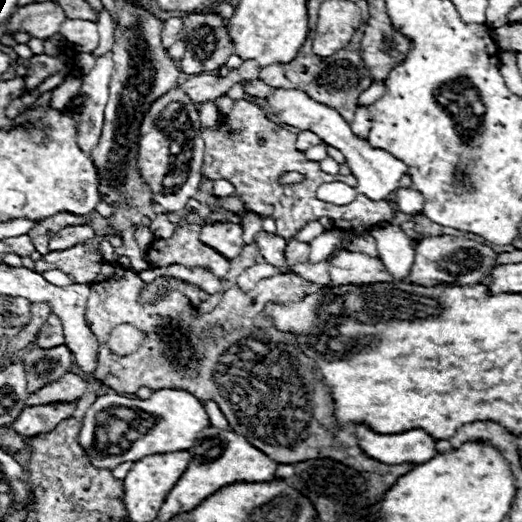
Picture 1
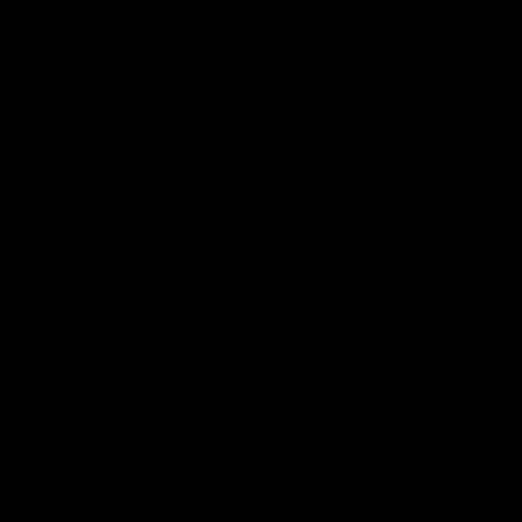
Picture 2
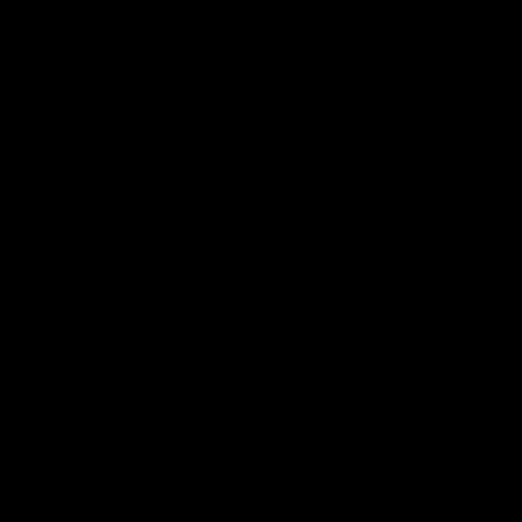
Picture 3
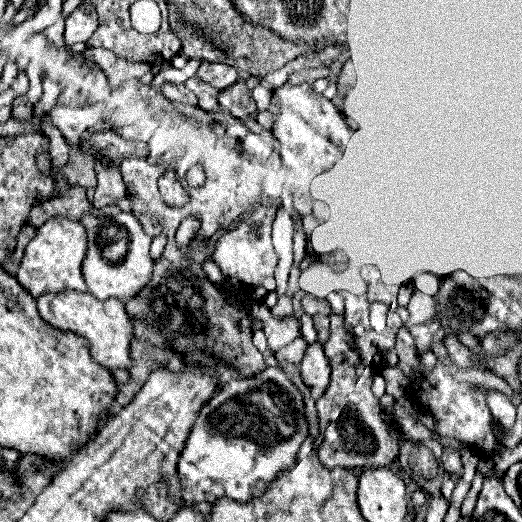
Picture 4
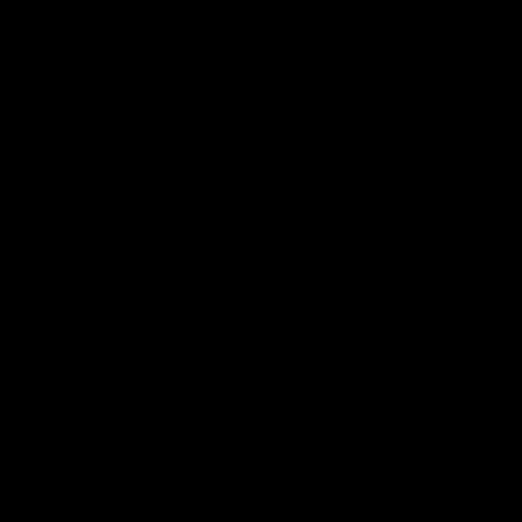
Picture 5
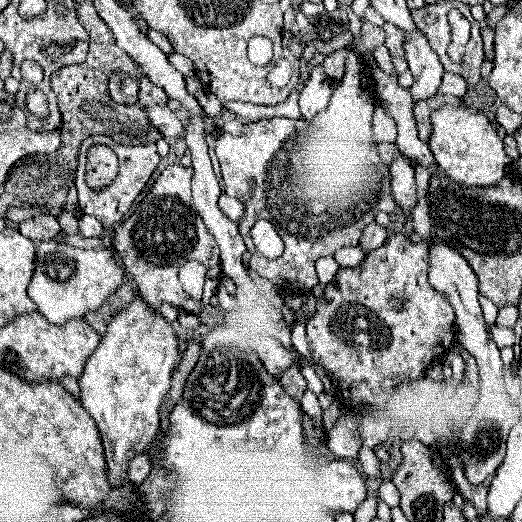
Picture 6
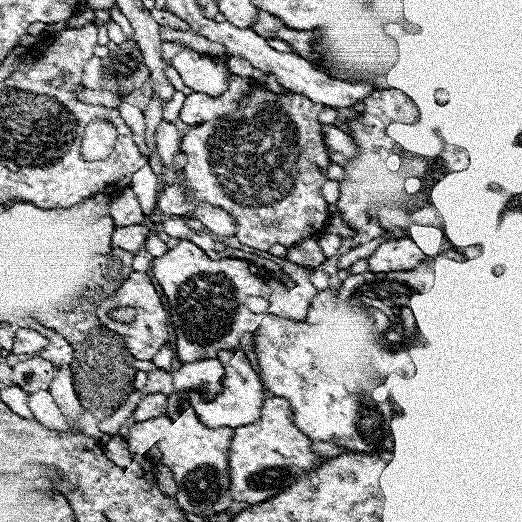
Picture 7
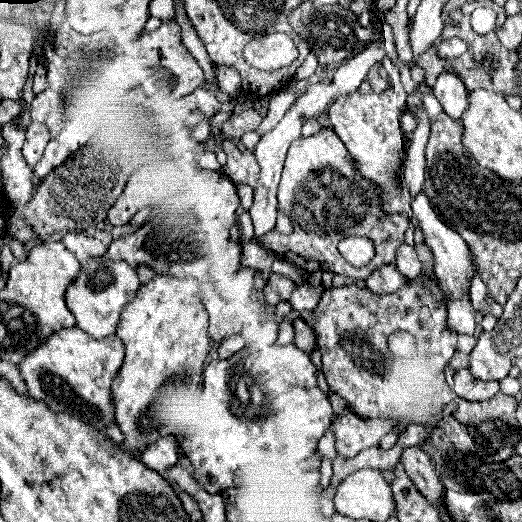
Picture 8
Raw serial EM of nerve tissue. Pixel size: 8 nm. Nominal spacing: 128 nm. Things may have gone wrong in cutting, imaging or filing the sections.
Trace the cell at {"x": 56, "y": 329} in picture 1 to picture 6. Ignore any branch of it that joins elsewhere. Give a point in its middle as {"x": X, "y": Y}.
{"x": 124, "y": 89}

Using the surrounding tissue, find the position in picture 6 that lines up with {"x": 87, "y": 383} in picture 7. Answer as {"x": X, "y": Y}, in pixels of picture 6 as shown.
{"x": 30, "y": 174}

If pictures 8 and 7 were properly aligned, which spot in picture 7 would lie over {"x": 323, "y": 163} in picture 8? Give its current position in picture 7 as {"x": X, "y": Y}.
{"x": 220, "y": 153}

